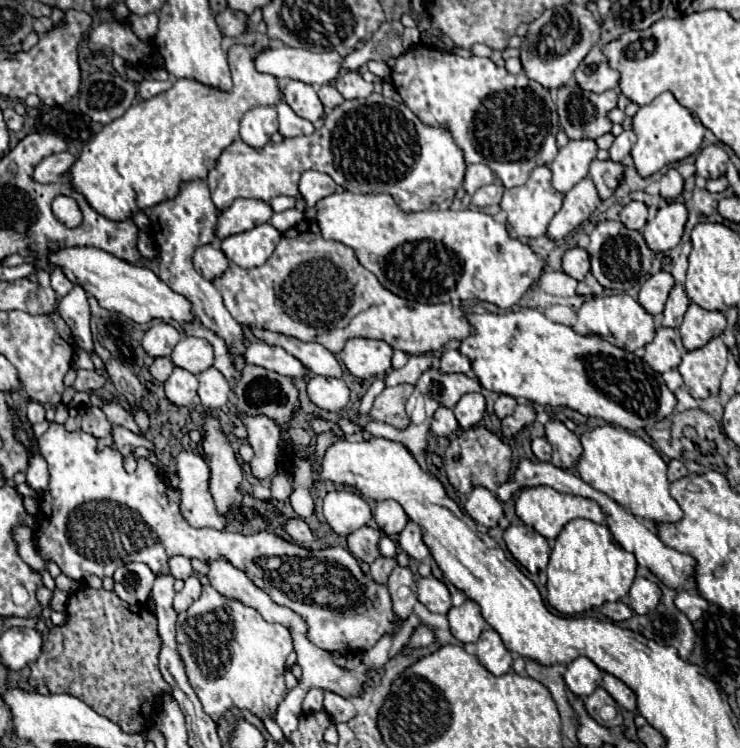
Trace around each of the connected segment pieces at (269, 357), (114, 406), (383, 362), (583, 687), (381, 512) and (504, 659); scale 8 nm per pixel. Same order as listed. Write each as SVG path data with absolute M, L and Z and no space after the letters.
M259 340L251 342L251 346L247 348L247 354L245 354L245 360L249 364L265 366L267 370L273 370L277 374L285 374L285 376L291 376L291 378L311 376L311 370L307 366L303 366L295 356L287 354L279 346L267 346Z
M103 400L101 410L105 412L105 416L107 416L107 420L109 420L111 424L121 424L121 426L133 430L135 434L139 434L139 428L137 428L137 424L135 424L131 412L125 410L125 406L121 406L117 400Z
M351 338L347 340L339 358L347 370L357 378L385 378L391 368L393 348L383 340Z
M581 656L573 662L567 664L567 672L565 672L565 684L567 688L581 698L587 698L595 688L601 686L601 678L603 678L603 670L599 670L589 658Z
M381 500L377 502L375 510L373 510L373 518L377 522L377 526L387 534L387 536L393 536L393 534L399 534L405 524L409 522L405 510L401 508L399 502L395 500Z
M493 628L481 632L477 640L477 658L495 676L507 674L513 664L513 654L505 648L501 636Z

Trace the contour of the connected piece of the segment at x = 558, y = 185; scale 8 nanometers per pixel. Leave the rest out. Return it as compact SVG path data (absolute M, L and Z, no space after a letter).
M591 138L569 140L567 146L559 148L557 158L551 164L553 188L559 192L569 192L579 180L589 174L589 164L597 156L597 144Z

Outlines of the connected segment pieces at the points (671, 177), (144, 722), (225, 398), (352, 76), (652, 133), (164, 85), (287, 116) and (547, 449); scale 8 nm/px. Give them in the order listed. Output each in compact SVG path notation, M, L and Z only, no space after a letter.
M669 168L661 176L659 184L661 184L661 196L665 200L673 200L673 198L677 198L683 192L683 176L679 174L677 168Z
M103 590L73 592L69 596L67 622L63 626L51 628L39 658L29 664L31 666L29 684L33 688L47 686L51 694L59 692L59 694L79 696L79 700L83 700L89 708L109 718L111 722L119 724L125 732L143 732L151 726L151 718L155 712L155 702L159 700L159 694L171 692L169 684L163 680L159 672L157 656L161 650L161 640L157 636L157 620L151 610L147 610L145 606L131 606L123 602L119 600L119 596L115 596L115 592L113 592L113 616L97 618L97 614L105 612L103 606L105 606Z
M207 368L199 376L199 398L203 402L205 410L217 410L225 408L231 398L231 386L227 384L227 378L215 368Z
M343 70L337 80L335 80L335 88L349 100L349 98L367 98L373 94L373 84L365 82L361 78L359 72L351 72L351 70Z
M671 92L659 94L651 104L641 106L633 116L633 132L637 134L637 142L631 148L631 156L637 172L641 176L651 176L671 162L699 152L705 130L707 128L701 124L701 120L695 118L687 108L683 108Z
M141 80L137 92L139 92L139 96L141 96L143 100L147 100L147 98L153 98L153 96L157 96L157 94L161 94L161 92L165 92L165 90L169 90L169 88L171 88L171 82Z
M285 102L277 104L275 110L277 110L277 116L279 116L279 132L285 138L293 138L293 136L301 136L301 134L311 134L315 130L309 120L303 120L295 112L291 112L289 104L285 104Z
M535 438L531 442L531 448L533 448L533 454L537 456L537 460L541 462L551 462L551 446L545 438Z

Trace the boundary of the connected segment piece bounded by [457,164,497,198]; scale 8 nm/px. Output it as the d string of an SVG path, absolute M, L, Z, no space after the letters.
M469 164L463 186L457 190L457 198L463 198L465 192L473 194L481 186L493 184L493 182L497 182L497 180L495 180L495 174L491 172L491 168L487 168L487 164Z

